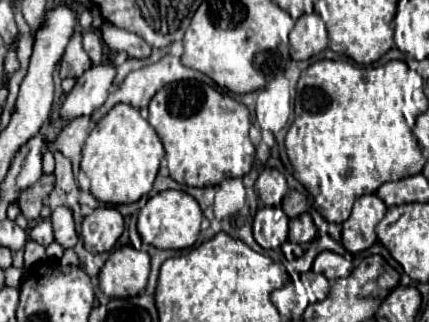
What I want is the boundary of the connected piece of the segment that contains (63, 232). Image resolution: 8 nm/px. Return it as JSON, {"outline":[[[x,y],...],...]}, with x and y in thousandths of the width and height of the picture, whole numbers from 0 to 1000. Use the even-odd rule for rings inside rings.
{"outline":[[[152,640],[128,646],[124,665],[119,665],[119,689],[124,689],[128,745],[147,770],[175,770],[175,758],[179,758],[179,720],[175,720],[175,689],[170,689],[166,652],[152,646]]]}

